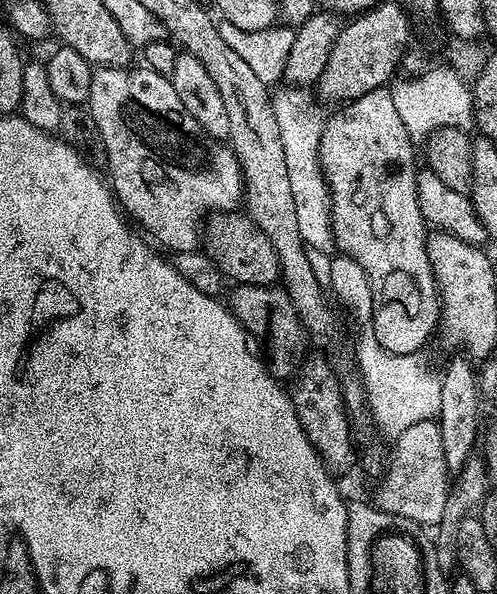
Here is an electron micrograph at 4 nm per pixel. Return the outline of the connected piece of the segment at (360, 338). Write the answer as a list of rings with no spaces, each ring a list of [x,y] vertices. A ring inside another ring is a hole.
[[[371,327],[364,329],[356,336],[354,343],[356,367],[364,382],[366,408],[372,411],[372,420],[380,427],[380,432],[395,442],[402,430],[414,426],[414,422],[436,420],[442,406],[442,386],[440,376],[423,360],[423,355],[390,354],[390,350],[382,350],[378,346],[378,338],[374,338]]]

